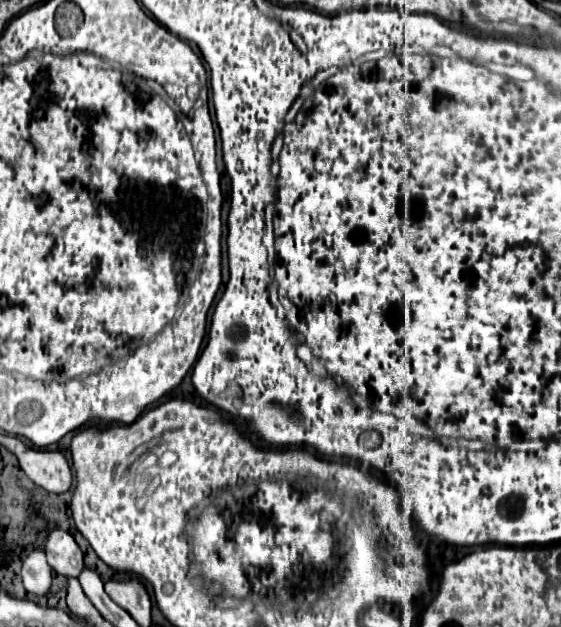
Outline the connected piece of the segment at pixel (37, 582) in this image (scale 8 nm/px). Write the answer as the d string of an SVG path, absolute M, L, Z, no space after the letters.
M32 551L22 563L22 581L28 593L42 597L52 585L52 567L48 567L46 555L42 551Z

